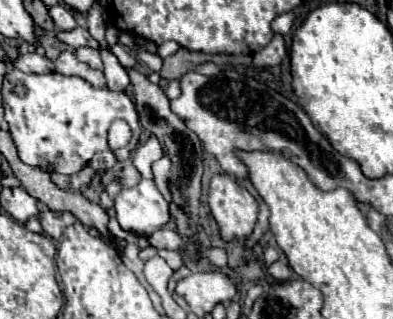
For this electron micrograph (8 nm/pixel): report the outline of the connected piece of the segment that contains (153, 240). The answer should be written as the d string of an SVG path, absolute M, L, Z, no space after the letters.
M162 227L154 231L152 235L148 235L148 243L154 247L164 247L164 249L180 249L180 247L186 249L182 245L182 239L176 233L172 233L168 227Z

